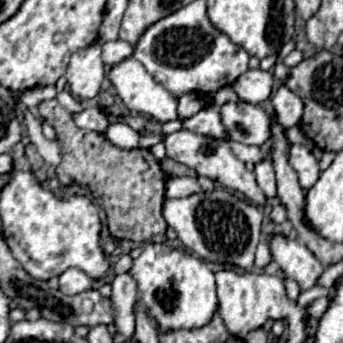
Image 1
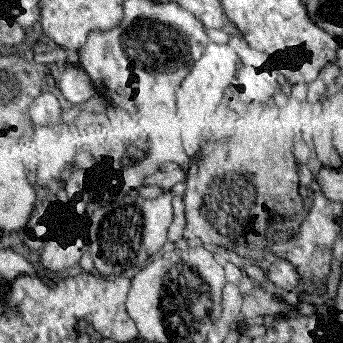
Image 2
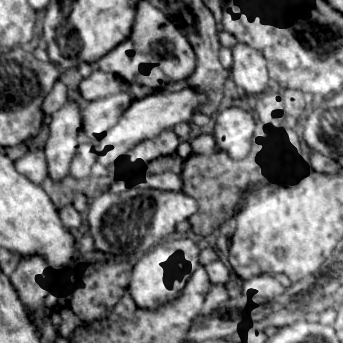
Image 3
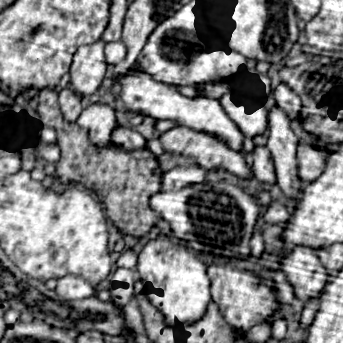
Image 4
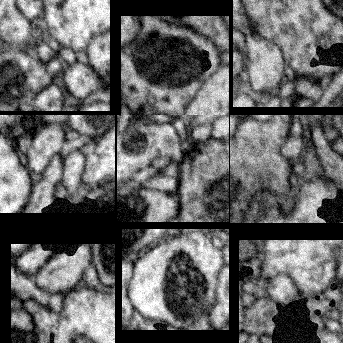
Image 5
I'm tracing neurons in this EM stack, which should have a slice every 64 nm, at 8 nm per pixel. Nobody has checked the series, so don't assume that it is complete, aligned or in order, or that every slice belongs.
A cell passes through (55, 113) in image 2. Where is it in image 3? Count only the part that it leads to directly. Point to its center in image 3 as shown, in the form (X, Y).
(53, 103)

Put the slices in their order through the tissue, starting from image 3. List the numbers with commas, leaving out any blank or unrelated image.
3, 4, 1, 5, 2

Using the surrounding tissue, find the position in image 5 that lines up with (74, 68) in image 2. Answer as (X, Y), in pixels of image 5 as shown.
(77, 64)

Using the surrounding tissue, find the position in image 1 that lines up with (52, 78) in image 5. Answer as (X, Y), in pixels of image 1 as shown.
(285, 81)

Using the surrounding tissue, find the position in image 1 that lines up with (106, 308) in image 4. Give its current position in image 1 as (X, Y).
(110, 304)

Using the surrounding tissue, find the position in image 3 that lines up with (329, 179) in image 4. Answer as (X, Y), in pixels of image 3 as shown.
(15, 183)

